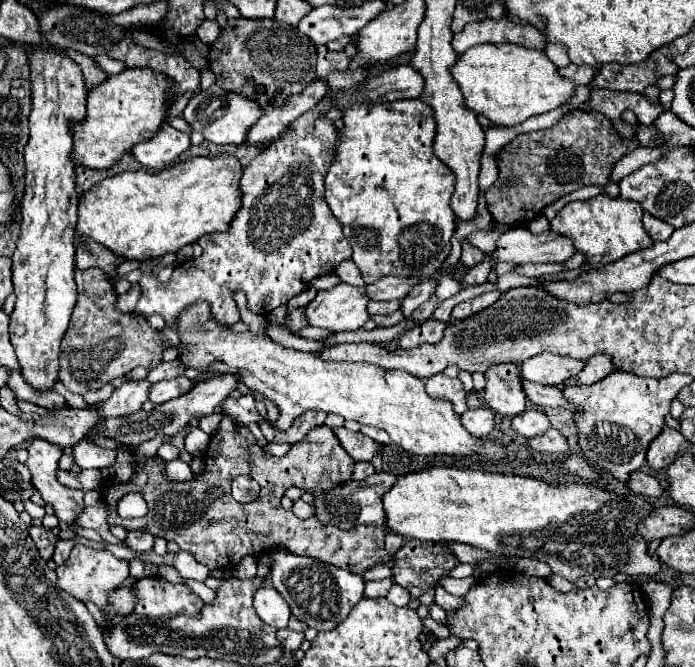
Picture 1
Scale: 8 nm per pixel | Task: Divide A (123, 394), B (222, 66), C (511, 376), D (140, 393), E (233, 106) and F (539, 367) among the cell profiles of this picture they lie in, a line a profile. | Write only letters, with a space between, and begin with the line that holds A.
A D
B
C
E
F

